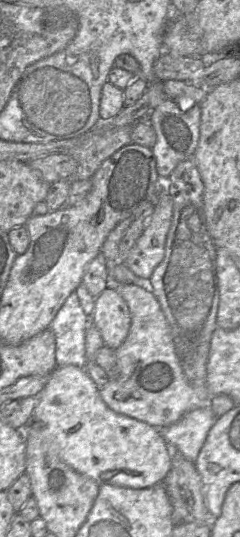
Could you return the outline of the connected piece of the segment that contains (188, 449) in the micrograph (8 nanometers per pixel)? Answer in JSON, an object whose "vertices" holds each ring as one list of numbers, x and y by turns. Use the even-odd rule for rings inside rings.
{"vertices":[[200,407,166,428,158,429,172,450,195,462,215,419,211,407]]}

